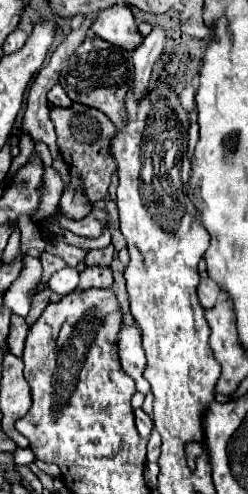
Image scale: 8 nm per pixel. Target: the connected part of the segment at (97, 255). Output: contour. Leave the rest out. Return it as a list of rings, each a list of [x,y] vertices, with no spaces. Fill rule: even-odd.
[[[111,244],[105,250],[89,250],[89,254],[85,256],[87,266],[93,266],[93,264],[111,264],[111,260],[113,260],[113,246]]]

